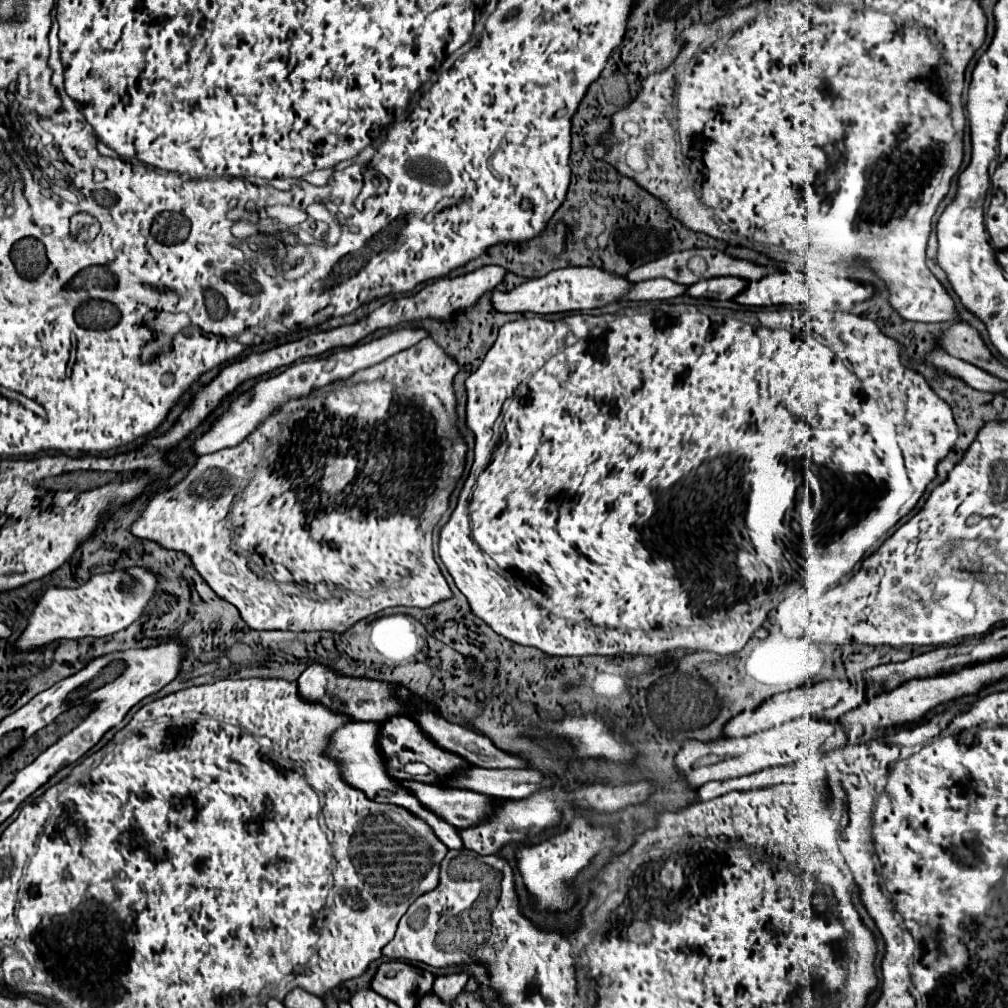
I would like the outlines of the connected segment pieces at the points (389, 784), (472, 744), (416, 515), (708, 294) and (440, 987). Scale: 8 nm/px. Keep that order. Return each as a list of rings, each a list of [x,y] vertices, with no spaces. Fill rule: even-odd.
[[[350,722],[350,724],[346,724],[346,728],[340,728],[338,732],[334,732],[334,736],[330,736],[330,756],[334,756],[334,760],[338,760],[338,764],[342,764],[342,774],[344,774],[346,784],[354,784],[354,788],[364,792],[364,796],[368,800],[384,802],[384,804],[398,804],[400,808],[414,812],[414,816],[418,816],[420,820],[426,820],[430,824],[432,832],[438,836],[438,840],[442,840],[442,844],[446,844],[448,848],[460,850],[462,840],[458,836],[458,828],[446,824],[444,820],[434,816],[430,810],[422,808],[422,804],[406,788],[402,788],[398,784],[398,780],[394,780],[386,774],[386,764],[380,754],[380,748],[378,748],[378,728],[380,728],[378,722]]]
[[[418,712],[418,716],[410,716],[418,720],[422,732],[430,736],[430,740],[438,742],[440,748],[448,752],[456,752],[468,764],[478,768],[522,768],[524,760],[512,754],[498,750],[486,736],[478,736],[478,732],[468,730],[460,724],[450,724],[442,716],[434,716],[434,712]]]
[[[428,336],[428,338],[420,340],[418,344],[414,344],[412,348],[386,358],[384,362],[356,372],[354,376],[350,376],[350,380],[342,380],[340,384],[334,382],[334,384],[328,384],[326,388],[318,388],[318,392],[312,392],[310,396],[302,396],[302,400],[290,400],[290,404],[282,404],[282,408],[278,412],[274,412],[266,420],[262,420],[262,424],[258,424],[258,428],[250,436],[246,436],[238,446],[224,448],[214,454],[206,454],[206,456],[198,458],[182,482],[156,494],[146,504],[140,518],[132,522],[130,534],[134,534],[136,538],[142,538],[142,540],[152,540],[166,550],[176,550],[176,552],[186,554],[190,558],[194,570],[206,580],[206,584],[216,592],[216,596],[226,600],[228,604],[236,606],[242,620],[252,630],[292,630],[292,632],[326,630],[326,632],[334,632],[334,634],[344,634],[356,622],[360,622],[380,610],[392,608],[392,606],[430,608],[442,600],[448,600],[448,596],[452,596],[452,590],[436,564],[432,544],[430,544],[430,532],[432,532],[432,526],[438,524],[444,510],[448,508],[448,496],[454,490],[458,478],[462,476],[464,464],[466,464],[466,444],[462,442],[460,434],[456,434],[458,416],[456,416],[456,394],[454,394],[454,386],[452,386],[456,374],[458,374],[458,362],[454,362],[454,356],[446,354],[444,348],[440,348]],[[250,562],[258,564],[260,572],[264,572],[264,578],[260,578],[256,572],[252,572],[252,568],[248,566]],[[282,584],[300,584],[314,594],[312,594],[312,598],[288,596],[282,592],[282,588],[280,588]]]
[[[710,278],[710,280],[698,280],[696,284],[688,286],[690,292],[686,292],[692,298],[708,298],[708,300],[730,300],[738,292],[742,292],[748,286],[746,280],[738,278]]]
[[[454,972],[448,976],[438,976],[438,978],[434,978],[432,990],[434,990],[434,994],[440,996],[442,1002],[450,1004],[464,990],[466,980],[468,980],[466,972]]]

